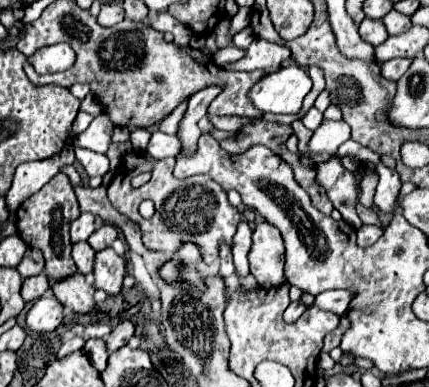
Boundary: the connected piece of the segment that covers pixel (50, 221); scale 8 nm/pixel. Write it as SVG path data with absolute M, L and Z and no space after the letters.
M58 173L54 179L50 179L36 195L32 195L30 199L26 199L20 209L16 211L16 219L18 219L18 235L22 237L22 241L28 247L38 247L44 253L46 259L46 267L44 271L48 273L50 279L64 279L68 275L74 275L78 269L70 257L70 223L80 215L80 207L78 207L78 199L74 195L72 183L64 173Z

